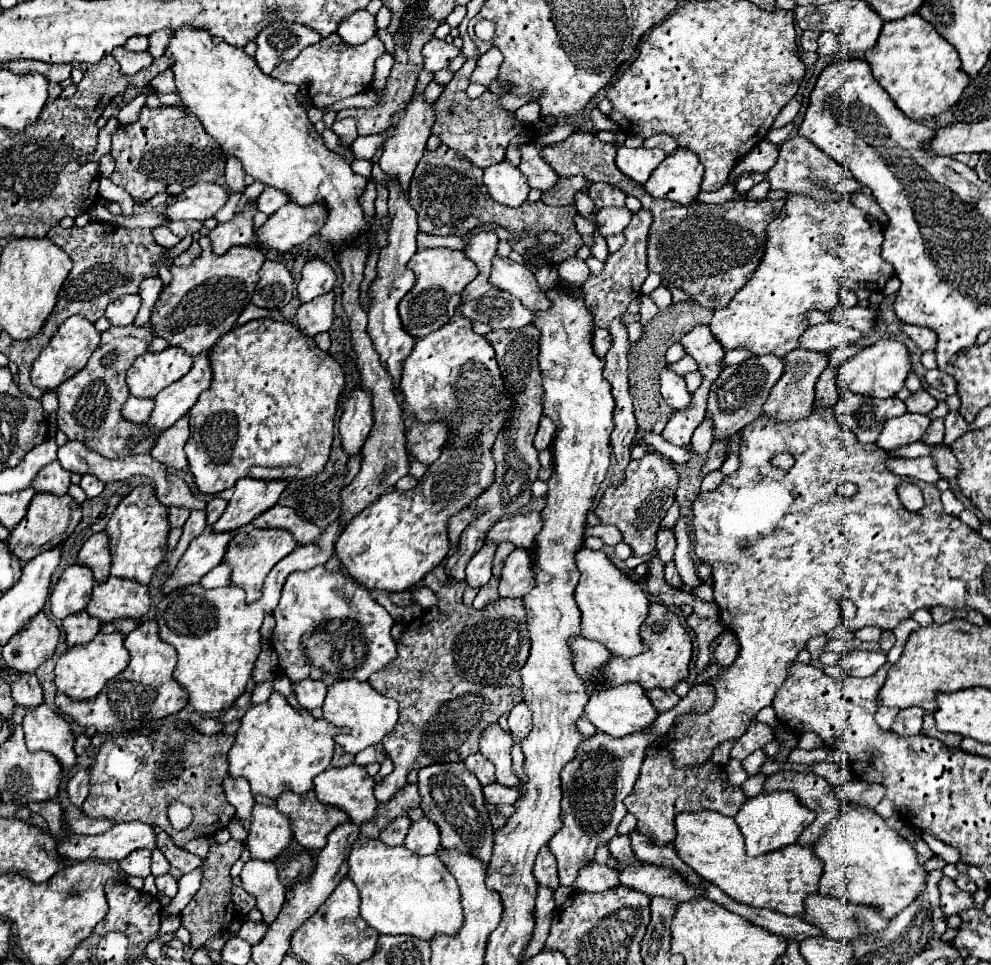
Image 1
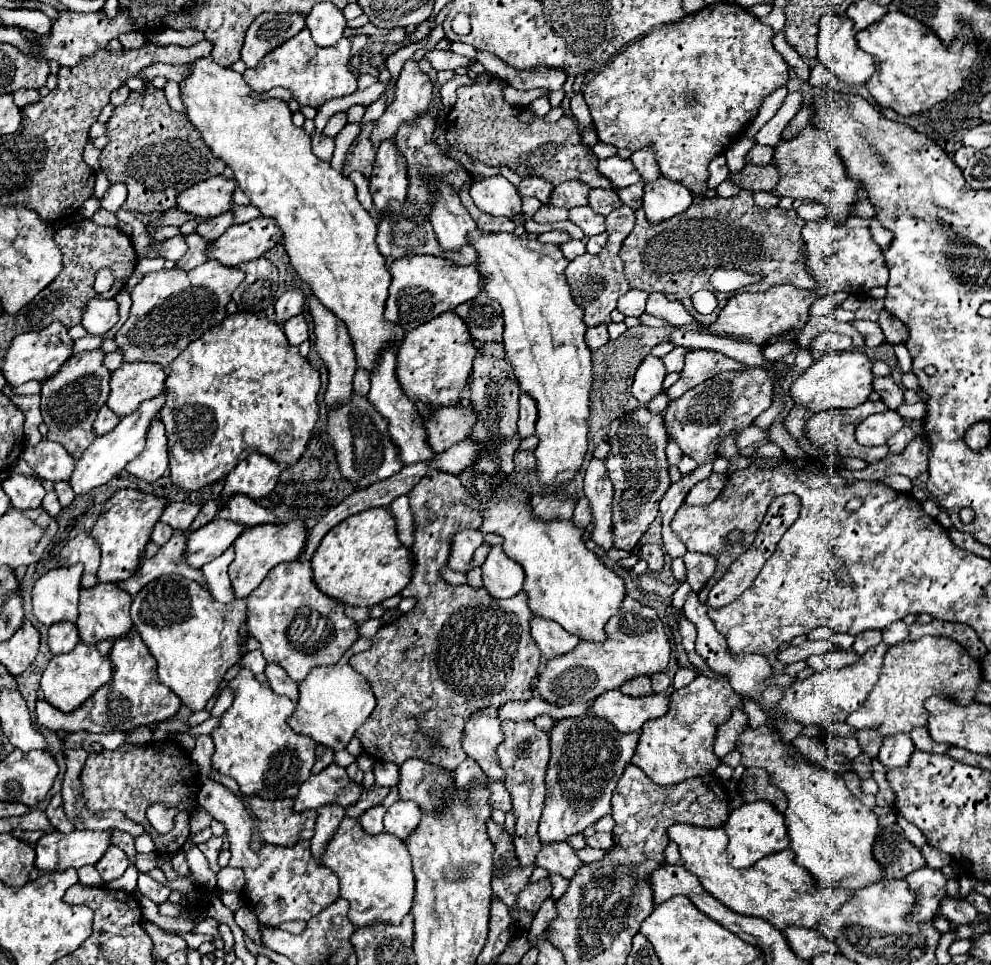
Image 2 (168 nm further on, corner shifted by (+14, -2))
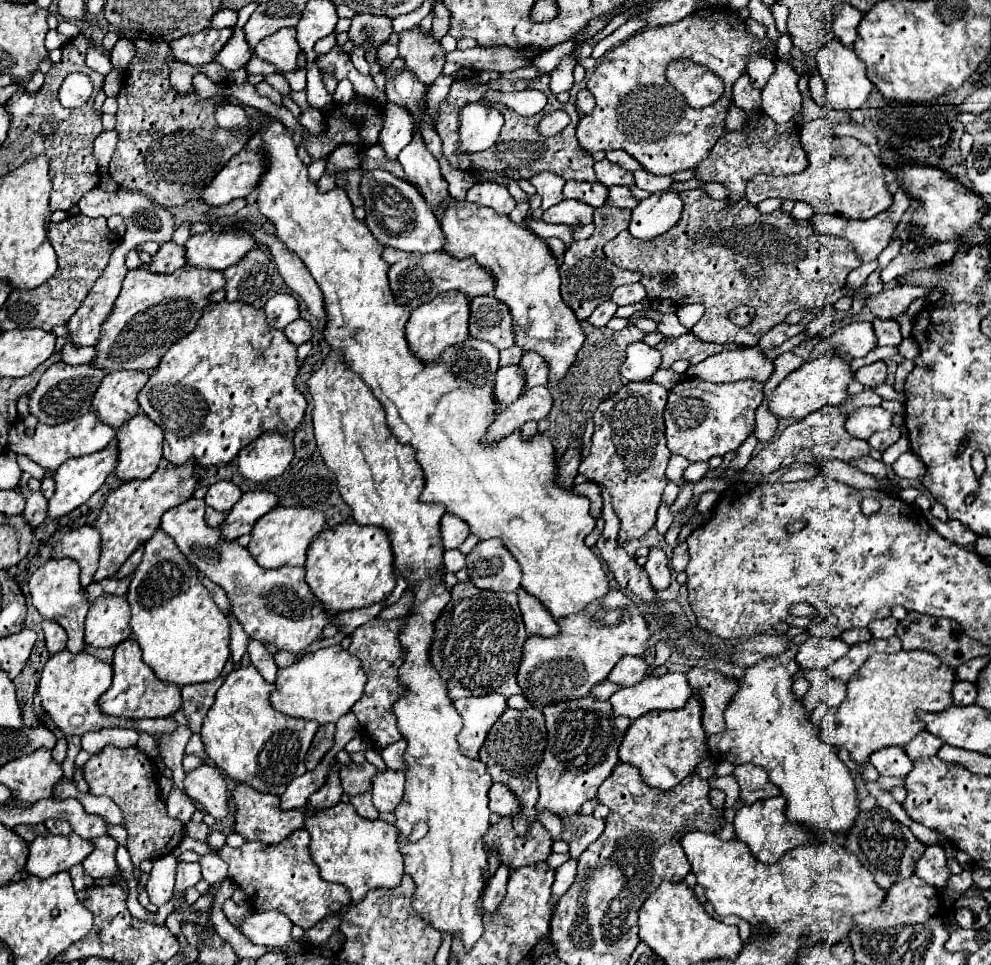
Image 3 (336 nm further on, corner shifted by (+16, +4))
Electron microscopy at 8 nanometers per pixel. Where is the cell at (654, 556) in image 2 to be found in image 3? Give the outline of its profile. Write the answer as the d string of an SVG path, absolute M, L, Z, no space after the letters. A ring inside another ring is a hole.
M652 548L648 562L644 564L644 570L648 572L652 586L656 590L666 590L670 586L670 568L668 568L668 560L666 554L660 548Z

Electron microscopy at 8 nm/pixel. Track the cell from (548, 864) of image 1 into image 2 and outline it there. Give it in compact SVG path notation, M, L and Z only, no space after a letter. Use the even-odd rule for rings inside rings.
M502 720L502 732L504 742L498 746L498 764L506 772L506 788L512 796L512 806L516 812L516 832L514 832L514 848L516 858L520 862L520 868L536 866L536 854L542 850L542 844L538 840L538 820L544 808L544 774L550 760L550 740L546 732L538 730L532 722L514 722L514 720Z

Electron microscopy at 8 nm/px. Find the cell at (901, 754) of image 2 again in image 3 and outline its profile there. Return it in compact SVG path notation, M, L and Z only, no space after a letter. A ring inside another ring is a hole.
M892 746L872 754L870 764L878 770L880 776L898 776L904 778L912 770L912 760L904 754L904 748Z

